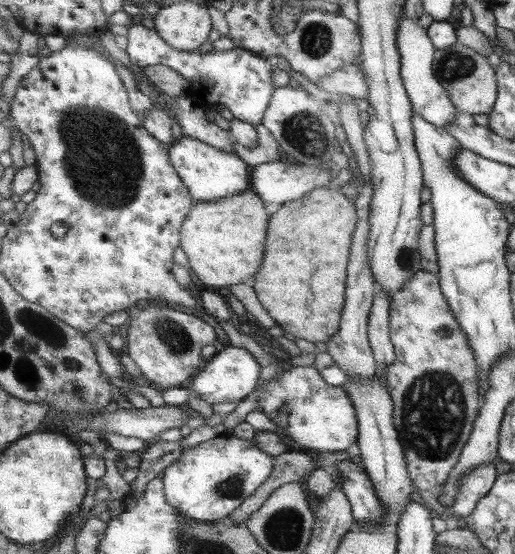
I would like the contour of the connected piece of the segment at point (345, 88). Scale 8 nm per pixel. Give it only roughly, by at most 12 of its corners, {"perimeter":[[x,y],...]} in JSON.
{"perimeter":[[349,63],[319,81],[336,97],[368,98],[361,65]]}

